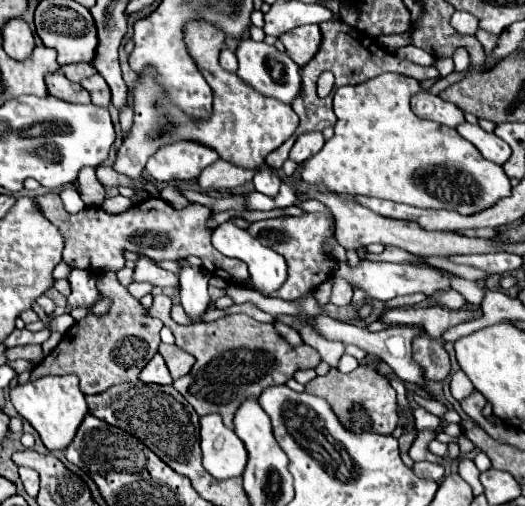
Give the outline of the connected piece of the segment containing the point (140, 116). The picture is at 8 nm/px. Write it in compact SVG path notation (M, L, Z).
M187 21L185 23L185 45L191 59L197 63L201 75L213 89L213 117L209 119L191 119L181 113L177 105L171 103L167 91L157 81L157 73L153 67L147 67L135 81L133 87L133 125L129 133L123 137L121 147L117 149L117 157L113 169L127 177L143 181L147 190L159 197L155 182L149 182L142 176L147 159L163 145L175 141L195 141L211 147L217 155L229 163L241 165L245 169L257 169L263 165L265 155L283 145L297 129L299 117L291 109L291 105L257 93L249 83L239 79L237 73L225 71L219 65L219 53L225 47L225 33L207 21Z

